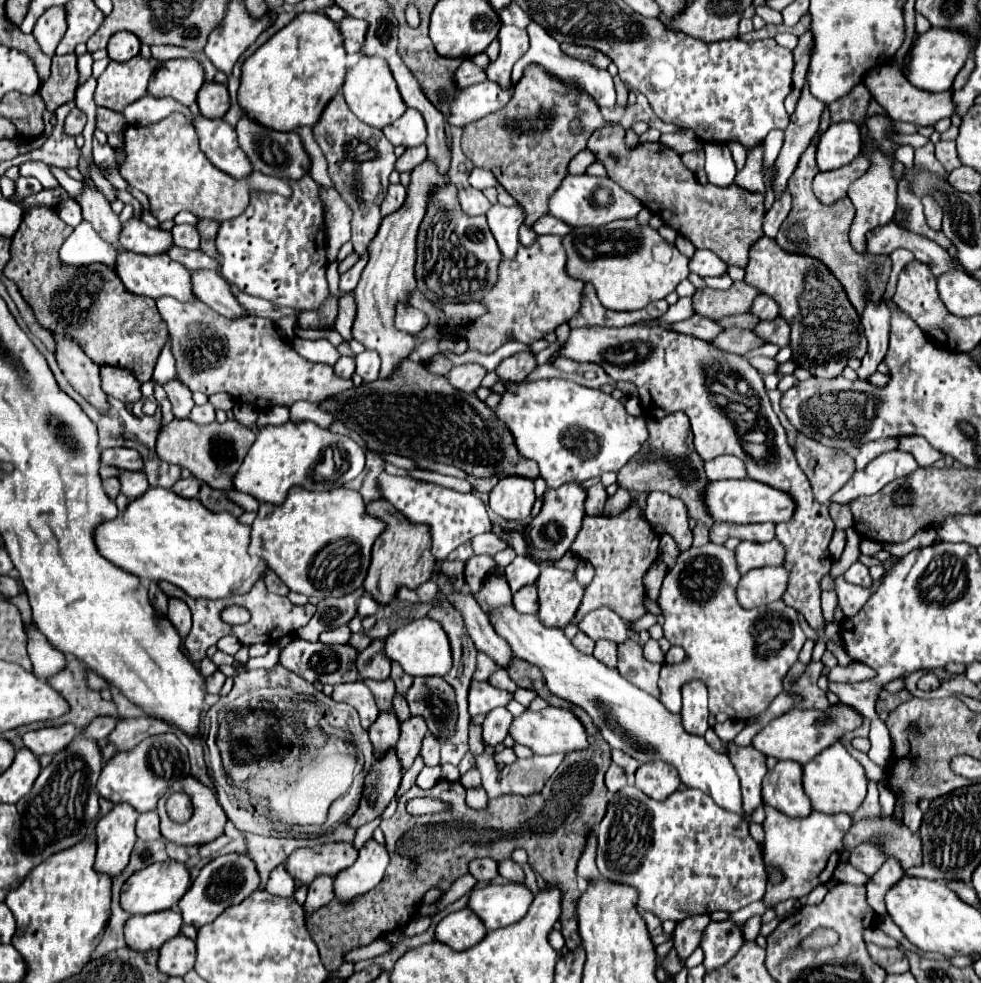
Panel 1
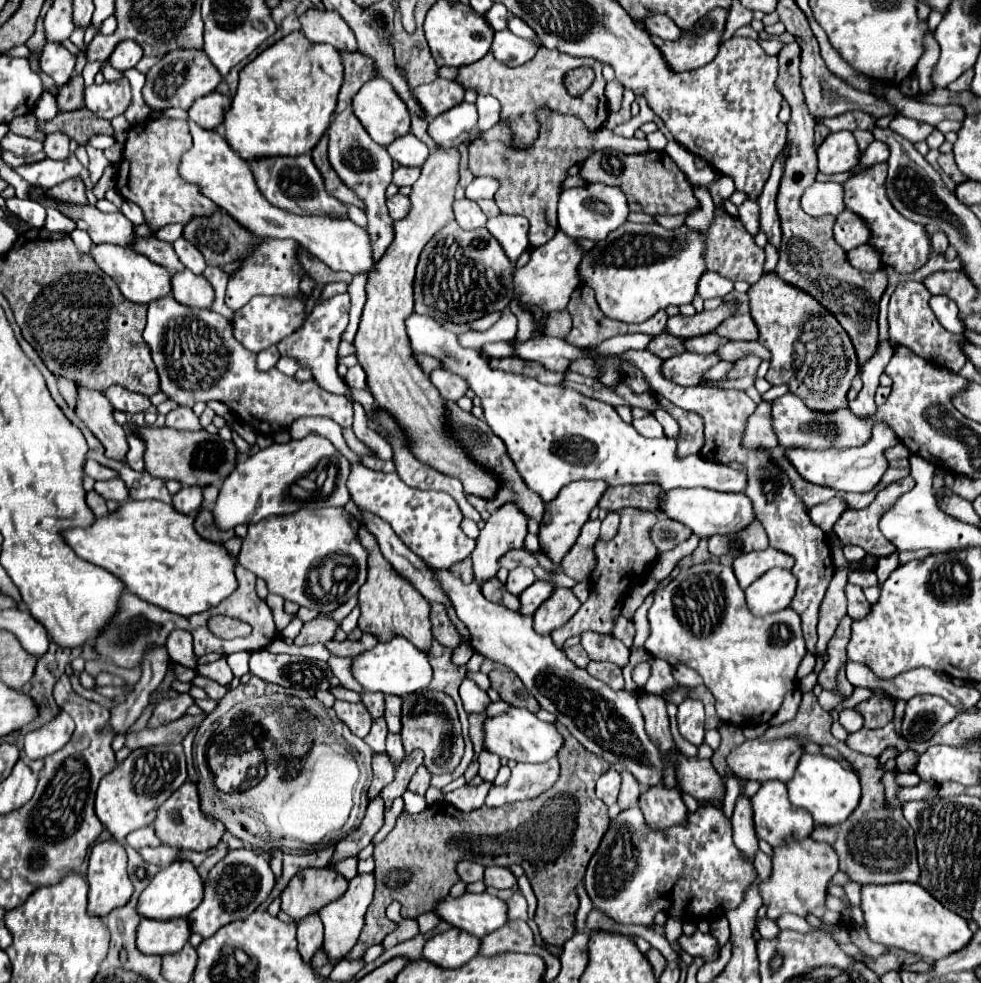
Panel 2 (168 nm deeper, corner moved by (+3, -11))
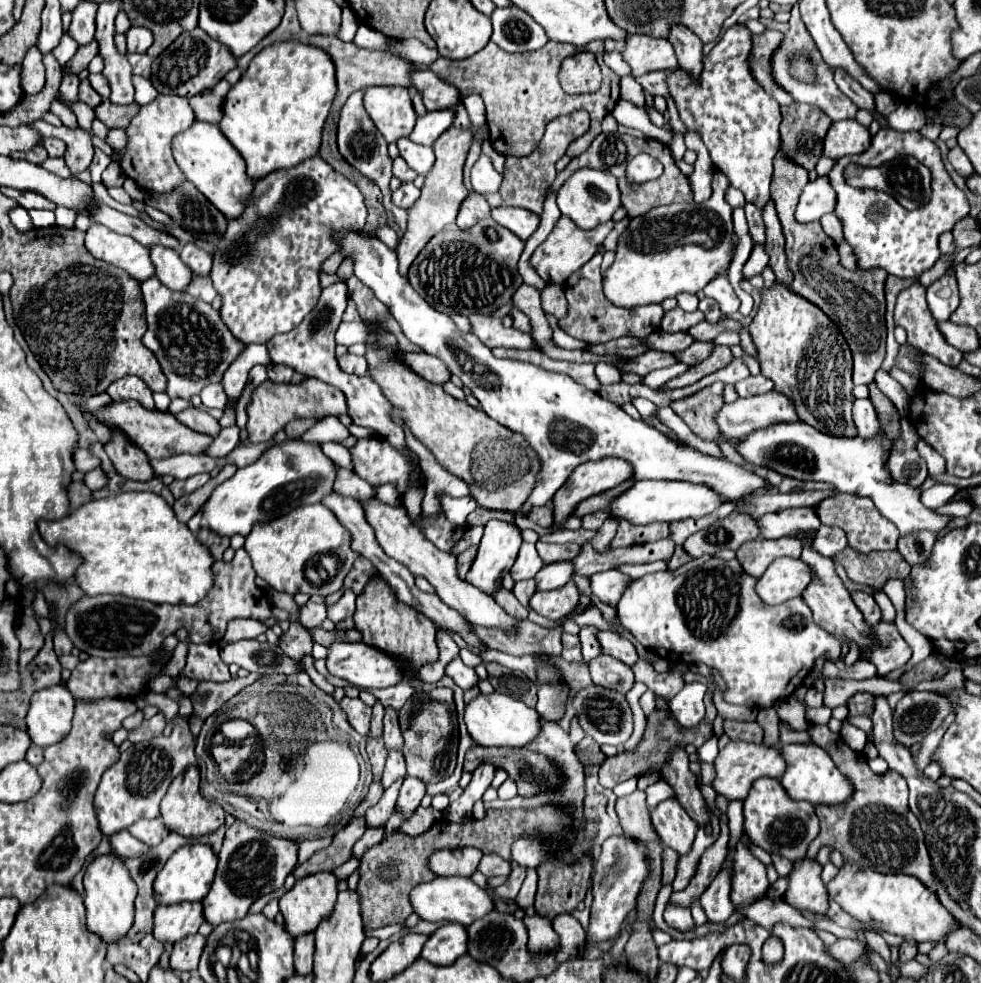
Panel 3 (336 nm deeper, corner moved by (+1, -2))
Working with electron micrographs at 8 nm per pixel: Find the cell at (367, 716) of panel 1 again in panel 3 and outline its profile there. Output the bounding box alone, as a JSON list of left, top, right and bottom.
[339,697,371,735]

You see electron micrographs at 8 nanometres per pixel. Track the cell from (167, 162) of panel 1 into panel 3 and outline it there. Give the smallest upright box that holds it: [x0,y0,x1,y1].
[121,95,195,193]

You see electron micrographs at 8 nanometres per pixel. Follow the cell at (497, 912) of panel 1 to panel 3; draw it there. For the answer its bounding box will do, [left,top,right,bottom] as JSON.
[411,877,495,925]

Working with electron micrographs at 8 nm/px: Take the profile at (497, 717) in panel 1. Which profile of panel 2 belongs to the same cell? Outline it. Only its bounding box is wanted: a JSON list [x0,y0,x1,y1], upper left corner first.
[479,750,501,782]

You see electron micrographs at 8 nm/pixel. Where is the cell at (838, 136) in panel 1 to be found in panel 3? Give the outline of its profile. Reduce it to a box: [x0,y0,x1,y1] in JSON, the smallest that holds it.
[823,119,871,159]

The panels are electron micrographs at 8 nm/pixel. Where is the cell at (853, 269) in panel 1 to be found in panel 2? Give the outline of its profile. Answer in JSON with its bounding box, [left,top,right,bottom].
[775,44,887,366]

